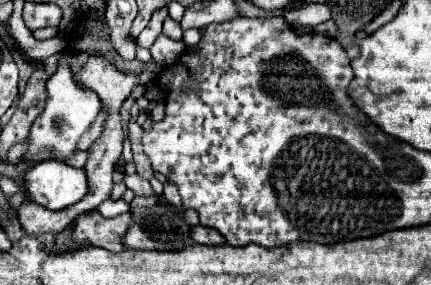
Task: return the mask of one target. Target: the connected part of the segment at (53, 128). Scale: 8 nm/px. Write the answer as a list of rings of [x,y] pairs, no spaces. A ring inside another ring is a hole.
[[[68,63],[58,65],[56,73],[48,81],[48,101],[44,113],[34,121],[32,133],[30,133],[30,147],[28,147],[28,159],[20,161],[16,167],[20,173],[24,173],[28,167],[32,167],[40,159],[64,159],[70,153],[76,153],[76,143],[80,135],[94,123],[96,115],[100,113],[100,99],[90,89],[76,87],[72,79],[74,71]]]

